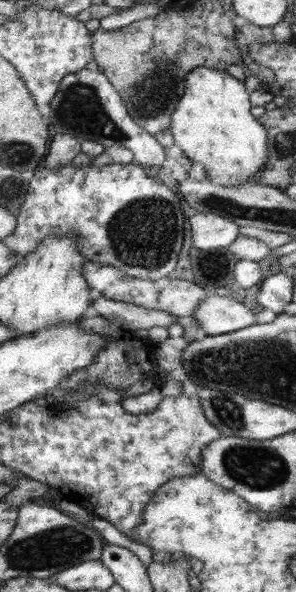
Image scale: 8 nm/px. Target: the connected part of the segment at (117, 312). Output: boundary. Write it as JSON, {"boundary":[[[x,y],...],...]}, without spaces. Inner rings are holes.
{"boundary":[[[104,297],[95,300],[93,308],[107,320],[131,331],[141,330],[141,328],[149,330],[153,326],[169,328],[171,324],[180,323],[180,317],[174,317],[167,312],[148,310],[125,302],[111,301]]]}

